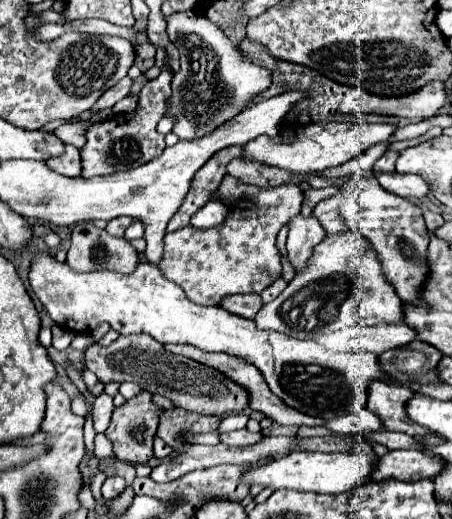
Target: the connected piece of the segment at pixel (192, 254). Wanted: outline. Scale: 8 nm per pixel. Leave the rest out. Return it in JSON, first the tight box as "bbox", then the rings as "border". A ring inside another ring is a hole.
{"bbox":[158,174,304,306],"border":[[[228,174],[222,178],[218,190],[222,200],[228,202],[228,210],[236,210],[229,211],[222,226],[206,232],[190,225],[166,234],[164,254],[158,262],[160,272],[178,284],[192,302],[206,306],[220,306],[220,300],[228,294],[258,294],[282,276],[282,254],[276,246],[276,236],[278,230],[300,212],[304,200],[298,184],[260,190]]]}

